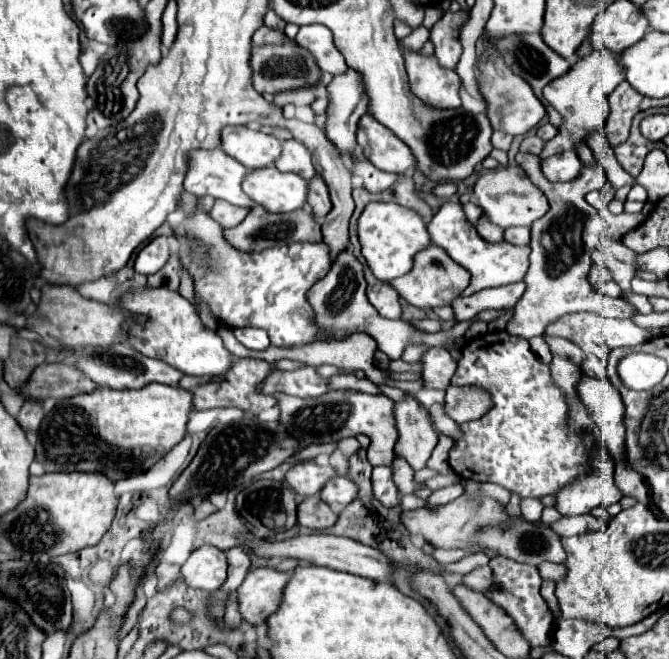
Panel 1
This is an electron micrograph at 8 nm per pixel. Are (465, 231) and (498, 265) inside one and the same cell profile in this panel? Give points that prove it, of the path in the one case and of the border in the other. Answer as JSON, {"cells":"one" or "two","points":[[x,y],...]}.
{"cells":"one","points":[[469,261]]}

